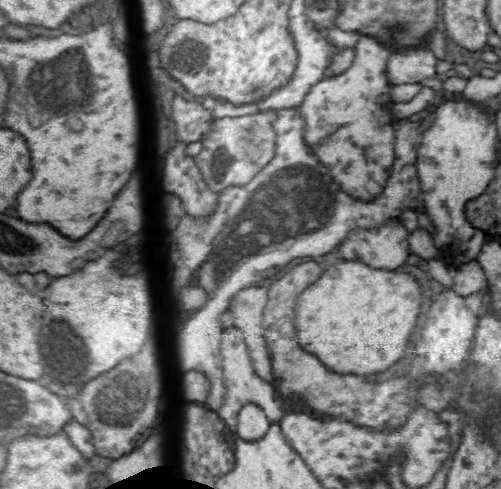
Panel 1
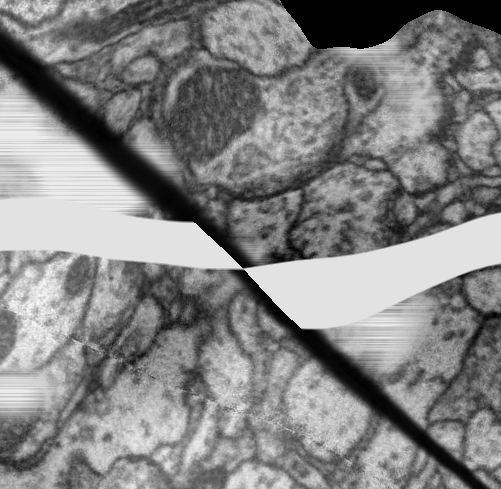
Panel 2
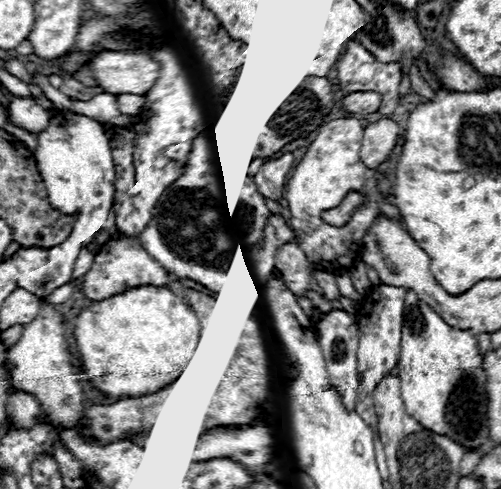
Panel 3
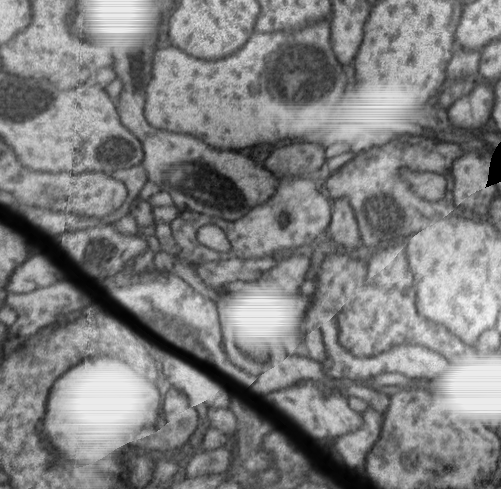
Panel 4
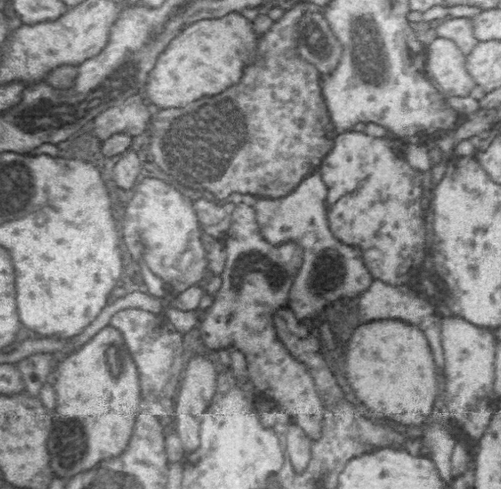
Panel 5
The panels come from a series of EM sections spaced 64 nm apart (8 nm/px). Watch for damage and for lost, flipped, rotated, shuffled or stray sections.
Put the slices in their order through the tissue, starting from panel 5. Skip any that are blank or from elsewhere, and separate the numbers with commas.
5, 2, 3, 1, 4

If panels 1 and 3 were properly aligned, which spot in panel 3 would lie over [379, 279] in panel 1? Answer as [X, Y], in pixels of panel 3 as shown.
[119, 307]

